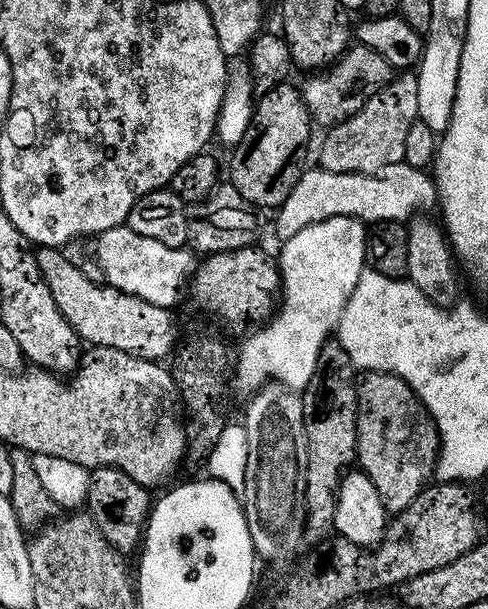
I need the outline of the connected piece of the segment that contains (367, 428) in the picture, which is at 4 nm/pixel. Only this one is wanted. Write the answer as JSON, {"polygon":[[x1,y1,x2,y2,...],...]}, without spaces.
{"polygon":[[362,371,357,376,356,382,358,385,358,412,356,413,357,466,366,474,368,481,372,481,372,485,376,485,376,493,380,493,380,501,385,505,387,512,397,513,403,511,431,482,432,476,434,475,434,464,438,462,438,430,434,425,434,420,426,412,426,408,419,404,414,390,399,375,389,375,387,371]]}

